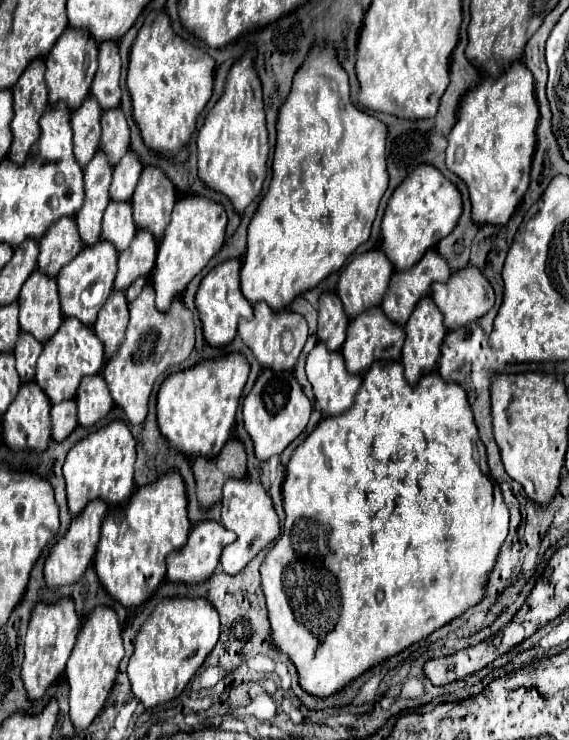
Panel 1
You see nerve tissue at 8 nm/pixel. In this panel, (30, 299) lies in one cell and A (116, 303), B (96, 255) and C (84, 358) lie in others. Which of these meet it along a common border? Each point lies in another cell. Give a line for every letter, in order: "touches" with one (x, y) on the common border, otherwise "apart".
A: apart
B: touches (58, 297)
C: touches (56, 331)

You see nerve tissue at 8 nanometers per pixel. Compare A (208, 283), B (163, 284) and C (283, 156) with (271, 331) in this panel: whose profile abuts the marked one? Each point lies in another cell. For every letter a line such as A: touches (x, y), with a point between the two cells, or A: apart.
A: touches (245, 318)
B: apart
C: touches (269, 307)

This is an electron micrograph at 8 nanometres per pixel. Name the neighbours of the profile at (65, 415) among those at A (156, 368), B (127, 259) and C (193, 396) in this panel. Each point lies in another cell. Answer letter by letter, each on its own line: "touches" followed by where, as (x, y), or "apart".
A: apart
B: apart
C: apart

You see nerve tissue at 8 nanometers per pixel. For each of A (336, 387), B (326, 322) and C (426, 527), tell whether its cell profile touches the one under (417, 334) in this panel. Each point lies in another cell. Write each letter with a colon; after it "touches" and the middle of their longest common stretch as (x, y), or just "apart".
A: apart
B: apart
C: touches (405, 377)

